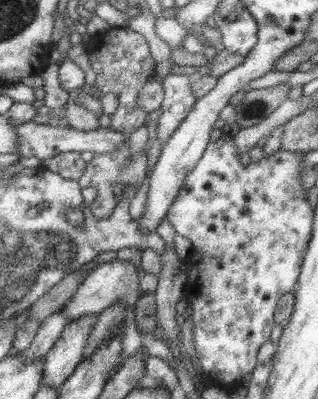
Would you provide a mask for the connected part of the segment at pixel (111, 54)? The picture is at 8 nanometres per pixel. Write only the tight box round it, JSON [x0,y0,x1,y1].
[84,27,155,135]

